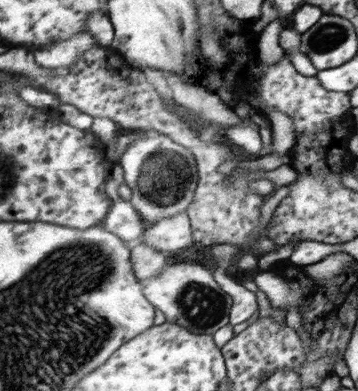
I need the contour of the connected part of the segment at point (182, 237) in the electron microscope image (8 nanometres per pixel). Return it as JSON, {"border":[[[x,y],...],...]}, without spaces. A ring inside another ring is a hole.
{"border":[[[179,214],[146,226],[140,237],[140,247],[152,246],[156,250],[182,250],[195,245],[189,214]]]}

